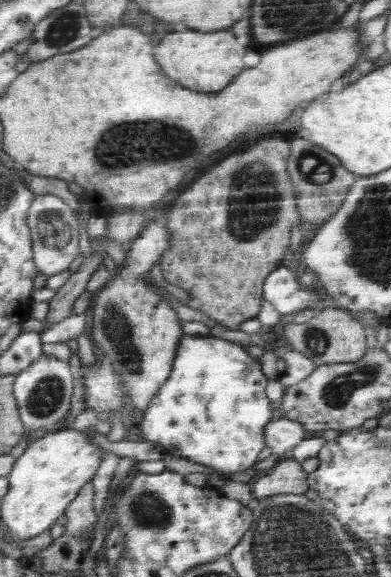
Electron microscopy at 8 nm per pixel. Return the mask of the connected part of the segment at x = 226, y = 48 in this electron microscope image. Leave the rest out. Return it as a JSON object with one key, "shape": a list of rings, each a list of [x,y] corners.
{"shape":[[[180,31],[168,35],[160,51],[156,53],[158,63],[168,71],[171,79],[178,83],[184,83],[184,87],[192,88],[194,91],[219,92],[228,87],[230,81],[244,69],[242,57],[244,57],[244,43],[238,41],[238,37],[230,31],[216,31],[216,33],[202,33],[202,31]]]}

